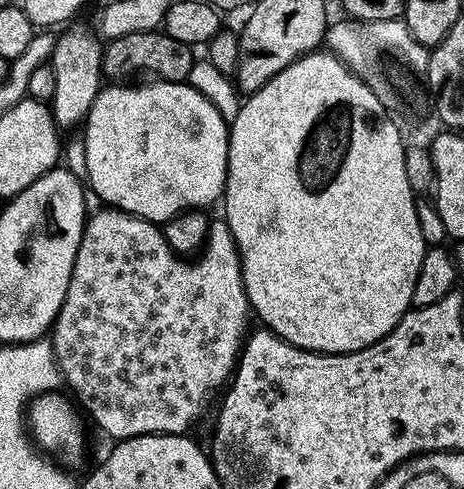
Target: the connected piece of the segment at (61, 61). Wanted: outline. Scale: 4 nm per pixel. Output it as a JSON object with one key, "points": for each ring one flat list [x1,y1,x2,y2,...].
{"points":[[71,29,68,33,58,34,55,48,51,50,49,64,56,84,49,108,55,116,55,124,63,131,73,128,74,125,82,126,86,122,87,113,93,107,93,99,97,99,104,80,104,46,92,30,91,33,87,29]]}

